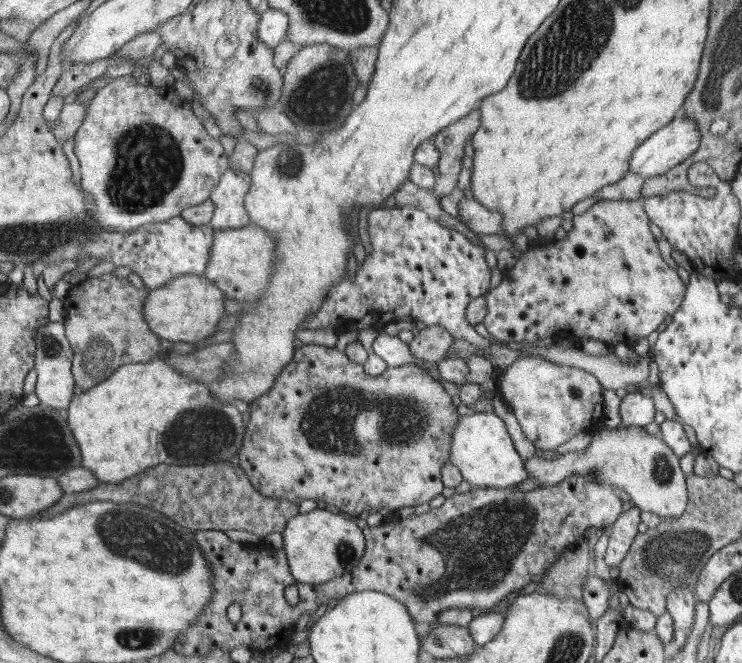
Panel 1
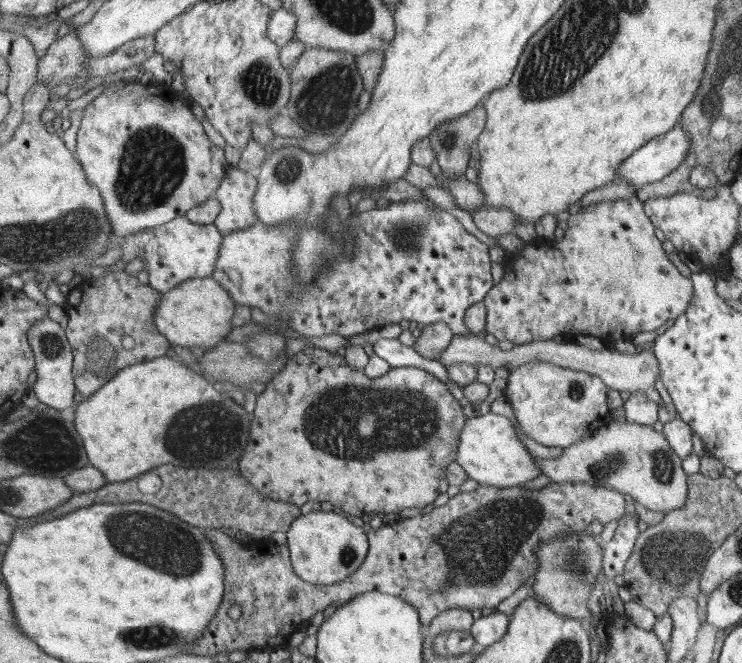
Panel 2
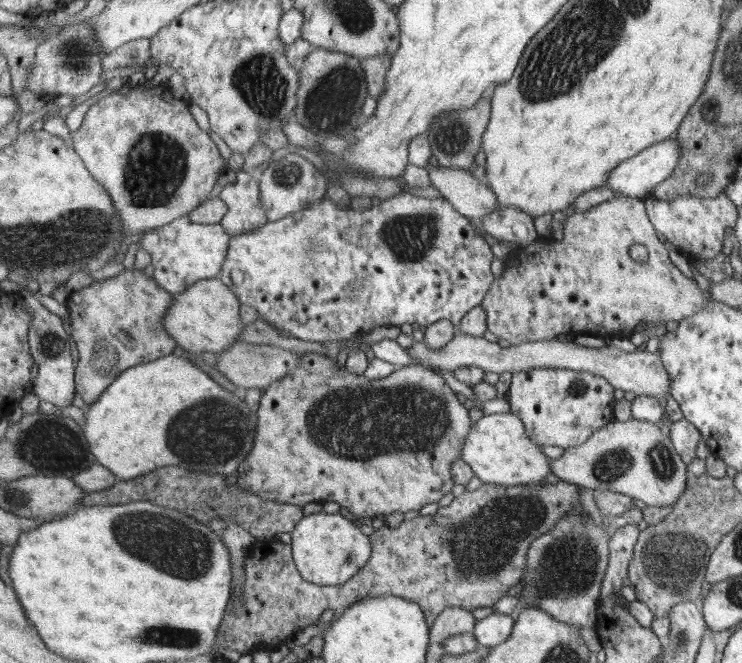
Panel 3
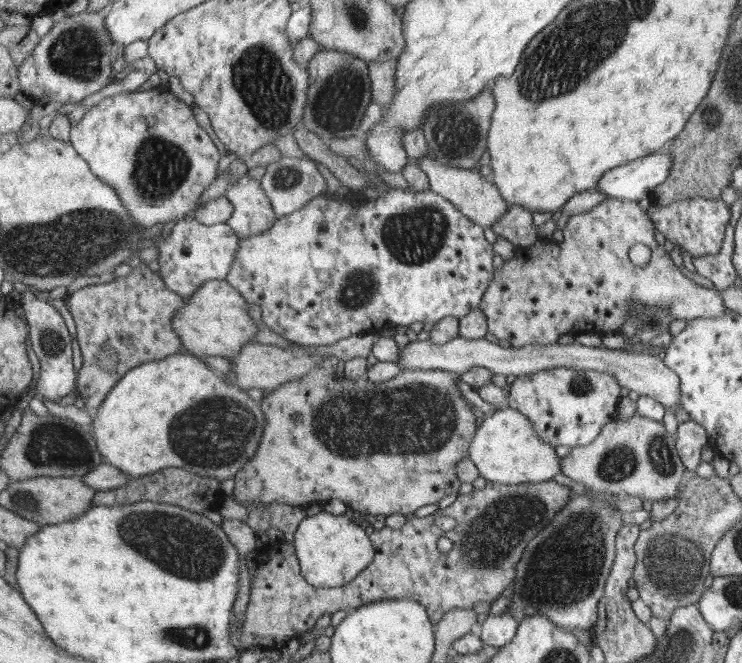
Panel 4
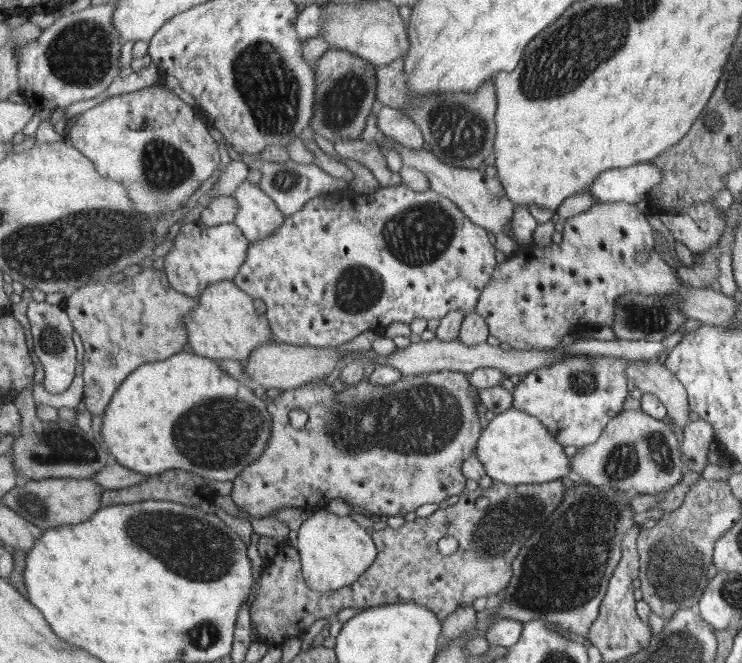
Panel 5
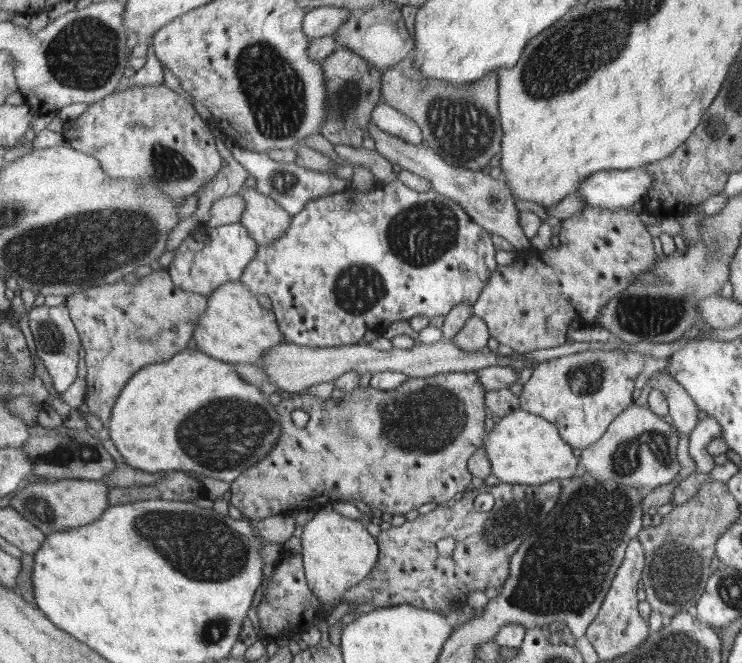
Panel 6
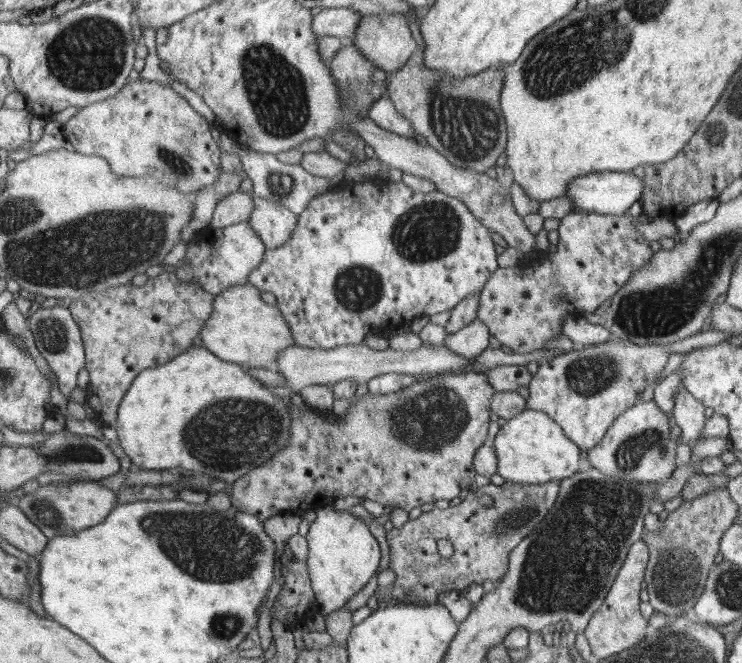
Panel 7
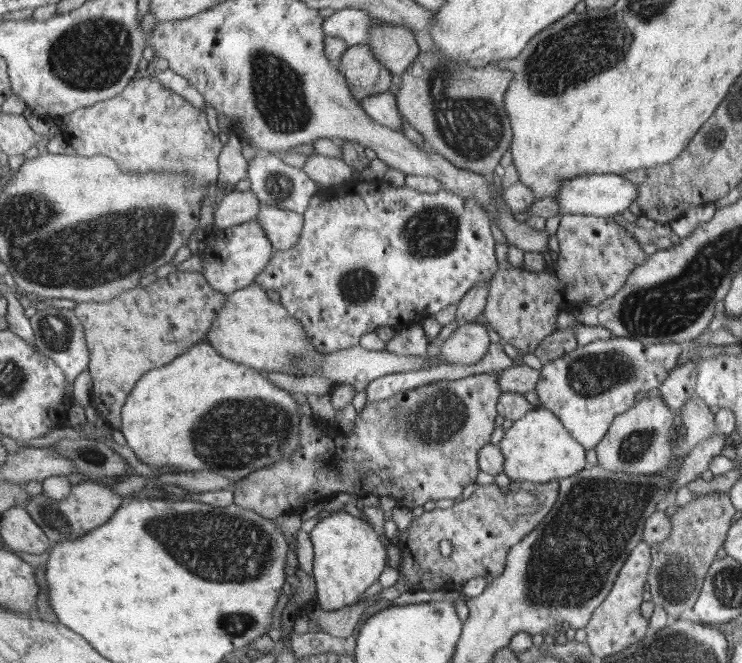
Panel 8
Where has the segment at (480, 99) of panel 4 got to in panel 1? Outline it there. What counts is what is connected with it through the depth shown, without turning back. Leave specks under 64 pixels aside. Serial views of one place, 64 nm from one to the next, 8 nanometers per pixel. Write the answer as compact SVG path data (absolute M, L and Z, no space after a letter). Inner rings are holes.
M480 108L470 112L468 116L457 120L456 124L444 128L438 135L431 136L432 141L440 151L440 176L436 180L431 193L437 199L448 196L458 184L458 177L462 170L462 157L465 155L465 144L472 140L476 131L483 124L483 113Z

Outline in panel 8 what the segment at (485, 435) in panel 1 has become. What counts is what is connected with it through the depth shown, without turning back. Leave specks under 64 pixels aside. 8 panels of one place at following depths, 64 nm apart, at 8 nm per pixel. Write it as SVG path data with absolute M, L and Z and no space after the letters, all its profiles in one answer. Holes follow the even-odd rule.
M541 408L532 409L514 421L504 432L499 447L504 456L504 474L512 481L547 483L574 476L586 464L584 446L571 436L554 412Z

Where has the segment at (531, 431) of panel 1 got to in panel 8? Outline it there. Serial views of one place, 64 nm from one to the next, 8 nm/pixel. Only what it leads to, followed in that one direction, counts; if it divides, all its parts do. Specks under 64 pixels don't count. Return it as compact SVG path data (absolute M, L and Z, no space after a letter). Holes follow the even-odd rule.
M610 337L608 340L591 342L577 346L561 358L548 361L540 369L540 377L535 387L540 408L552 411L566 426L571 436L588 450L598 446L607 435L618 415L631 410L638 392L657 391L677 367L678 357L684 345L680 343L642 344L640 340Z

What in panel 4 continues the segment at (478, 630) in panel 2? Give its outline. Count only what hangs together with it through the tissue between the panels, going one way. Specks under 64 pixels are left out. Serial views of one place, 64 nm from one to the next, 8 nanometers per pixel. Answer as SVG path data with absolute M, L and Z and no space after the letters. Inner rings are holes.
M511 614L488 615L482 624L480 641L487 646L505 646L516 635L518 625L519 622Z

